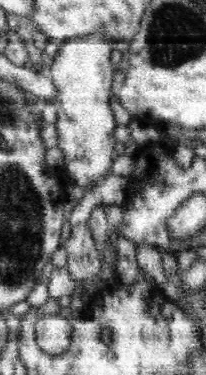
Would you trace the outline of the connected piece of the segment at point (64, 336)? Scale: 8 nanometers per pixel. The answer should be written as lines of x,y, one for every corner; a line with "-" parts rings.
46,314
35,323
36,342
46,353
61,354
72,345
72,326
62,315

